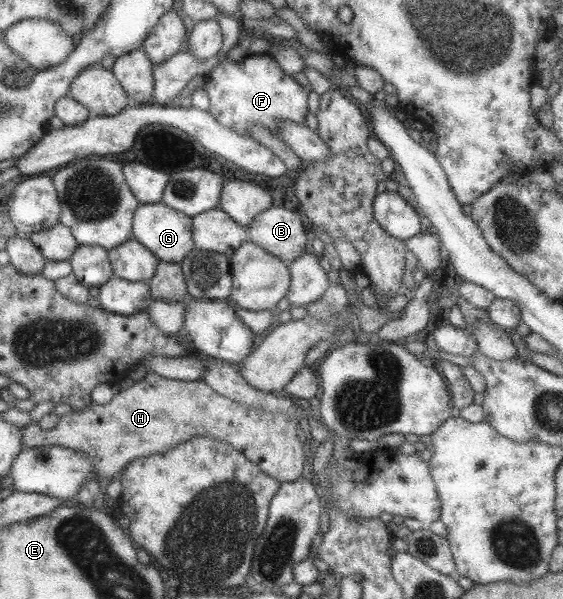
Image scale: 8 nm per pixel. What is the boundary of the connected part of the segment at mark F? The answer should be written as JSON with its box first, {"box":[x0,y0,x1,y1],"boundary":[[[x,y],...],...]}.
{"box":[203,53,310,139],"boundary":[[[267,53],[249,54],[235,62],[225,59],[203,77],[203,89],[209,100],[208,112],[211,117],[238,134],[250,137],[248,127],[251,124],[259,124],[280,139],[276,132],[279,122],[289,120],[305,124],[304,117],[308,111],[307,95],[310,89],[293,81],[290,75],[285,75]]]}

